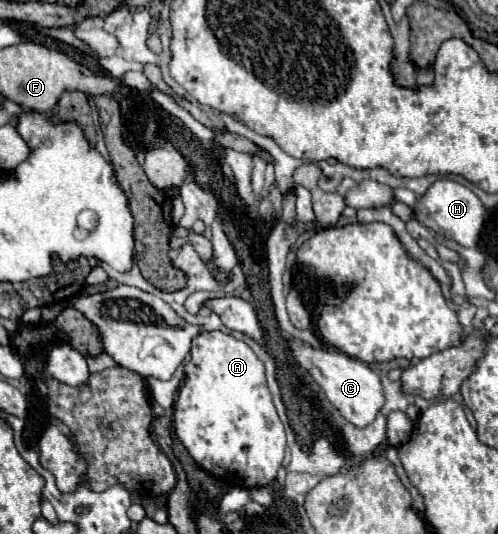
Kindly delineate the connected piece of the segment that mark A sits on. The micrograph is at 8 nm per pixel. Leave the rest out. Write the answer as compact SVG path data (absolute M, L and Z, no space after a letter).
M201 331L191 347L191 361L185 365L185 381L173 409L173 423L179 441L199 467L235 487L261 487L275 479L285 455L285 429L279 421L271 391L265 381L265 367L253 349L233 335L221 331Z

